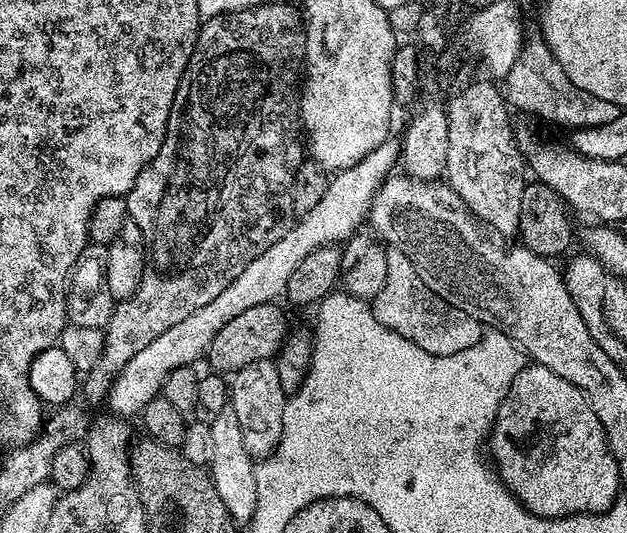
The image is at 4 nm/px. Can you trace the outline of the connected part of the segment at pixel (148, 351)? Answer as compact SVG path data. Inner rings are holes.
M389 138L382 142L382 146L370 150L370 154L366 154L366 158L354 166L335 173L328 181L326 194L322 194L322 199L314 205L314 210L299 217L286 230L286 234L274 242L274 246L262 250L262 254L258 254L258 258L254 258L254 262L250 262L250 266L246 266L246 270L242 270L242 274L238 274L238 278L234 278L234 282L230 282L230 286L226 286L226 290L214 298L214 302L206 302L206 306L194 310L194 314L189 314L187 318L182 318L182 322L170 326L170 330L158 334L150 346L138 350L138 354L126 362L119 378L108 391L106 402L111 406L109 409L124 418L143 413L147 402L161 395L164 379L174 370L195 365L195 360L207 353L210 342L214 342L214 334L218 334L226 322L238 318L238 314L253 306L279 301L287 293L290 274L294 274L298 262L302 262L306 254L319 248L343 245L357 235L361 231L360 223L369 219L376 191L393 175L395 168L392 167L395 164L397 167L401 160L401 141Z

